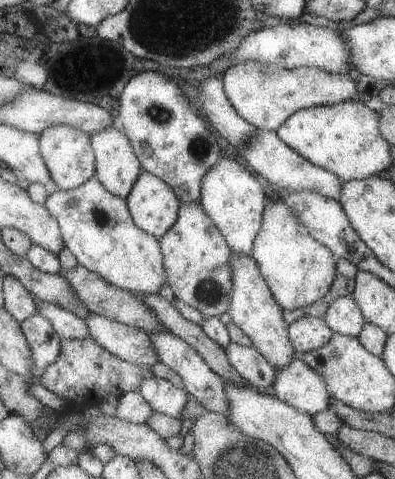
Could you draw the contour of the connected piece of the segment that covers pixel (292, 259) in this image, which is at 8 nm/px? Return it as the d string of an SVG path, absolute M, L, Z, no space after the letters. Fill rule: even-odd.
M278 198L275 202L267 202L266 200L261 228L255 237L251 258L256 262L271 296L282 311L304 308L321 300L331 288L331 283L337 274L336 259L332 252L326 246L320 245L314 238L311 238L310 234L297 222L292 212Z

